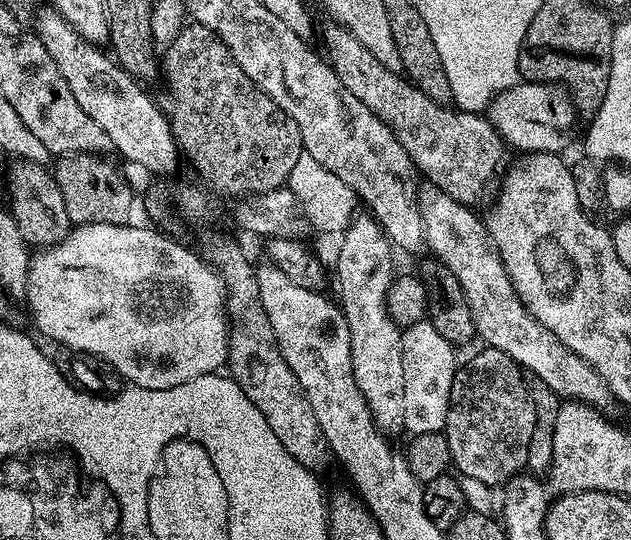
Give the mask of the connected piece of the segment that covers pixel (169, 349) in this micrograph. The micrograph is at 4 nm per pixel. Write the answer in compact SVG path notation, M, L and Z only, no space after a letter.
M129 224L77 225L69 229L66 237L53 246L41 249L31 255L28 263L28 293L26 303L32 312L32 322L48 338L68 346L69 351L81 350L87 354L106 360L120 373L125 383L151 390L174 388L178 384L186 384L186 380L194 380L203 374L217 373L228 361L228 340L230 337L230 318L226 313L226 287L219 274L204 261L199 253L187 250L175 237L169 236L155 228L147 230L144 226Z

